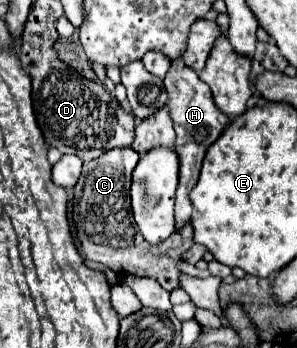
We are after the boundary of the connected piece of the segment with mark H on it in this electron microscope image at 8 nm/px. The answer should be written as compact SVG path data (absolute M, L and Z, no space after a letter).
M182 60L172 62L172 66L164 78L164 86L166 86L168 98L170 98L168 112L174 122L174 130L176 130L174 152L178 152L178 160L180 160L180 184L176 190L176 232L180 232L184 228L184 224L190 222L192 202L190 202L188 194L192 192L192 188L198 182L204 154L206 154L208 146L220 136L220 132L226 128L226 124L230 120L216 108L210 88L198 78L198 74L192 68L182 64Z

